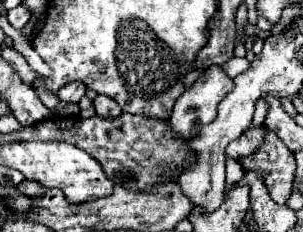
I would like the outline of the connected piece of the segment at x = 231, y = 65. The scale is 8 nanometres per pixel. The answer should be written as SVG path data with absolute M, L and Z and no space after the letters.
M233 57L222 65L222 68L230 78L237 77L240 73L246 71L248 67L250 67L250 61L245 57Z

